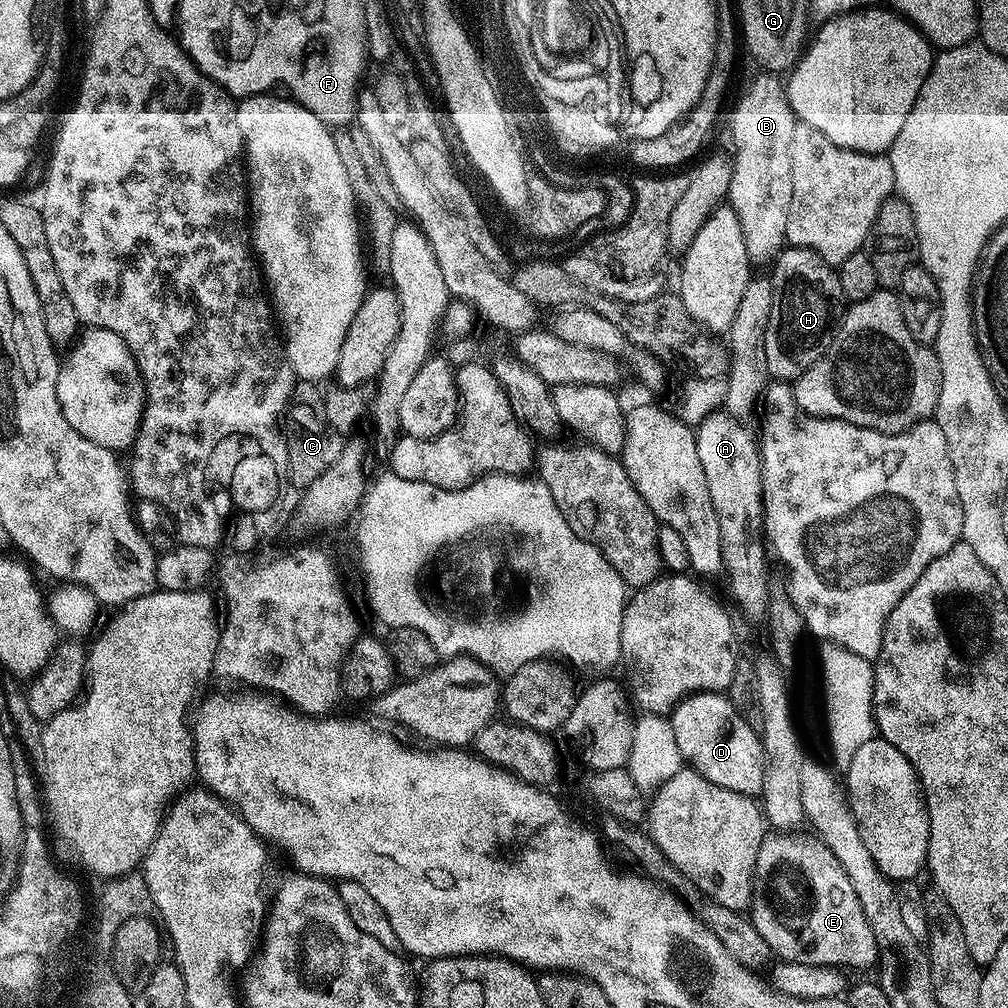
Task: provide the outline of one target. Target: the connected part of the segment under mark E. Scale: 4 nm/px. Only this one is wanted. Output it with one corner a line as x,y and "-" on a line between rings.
810,868
806,870
810,882
818,886
814,890
814,910
808,928
808,954
802,954
796,938
776,920
774,912
768,906
768,900
756,892
753,893
750,905
750,919
753,926
766,938
766,946
770,946
773,957
780,960
789,960
799,964
817,964
835,970
844,968
868,968
877,963
876,943
874,930
870,930
870,922
866,922
866,914
862,914
862,902
858,902
858,894
854,894
854,886
846,888
848,892
838,892
836,886
828,884
828,872
816,872

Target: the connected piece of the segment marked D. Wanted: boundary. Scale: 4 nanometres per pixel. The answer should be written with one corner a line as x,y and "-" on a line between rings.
697,692
687,695
670,713
674,742
678,742
681,757
697,772
701,772
710,782
718,786
726,786
726,790
734,790
743,796
759,797
764,790
764,747
757,729
751,728
734,710
727,695
719,692

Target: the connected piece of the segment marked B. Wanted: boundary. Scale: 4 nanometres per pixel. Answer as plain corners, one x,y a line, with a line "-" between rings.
760,74
741,94
732,112
732,120
732,144
736,147
736,156
728,196
736,196
734,207
746,238
749,261
771,259
786,244
786,198
792,195
790,142
798,123
781,77

